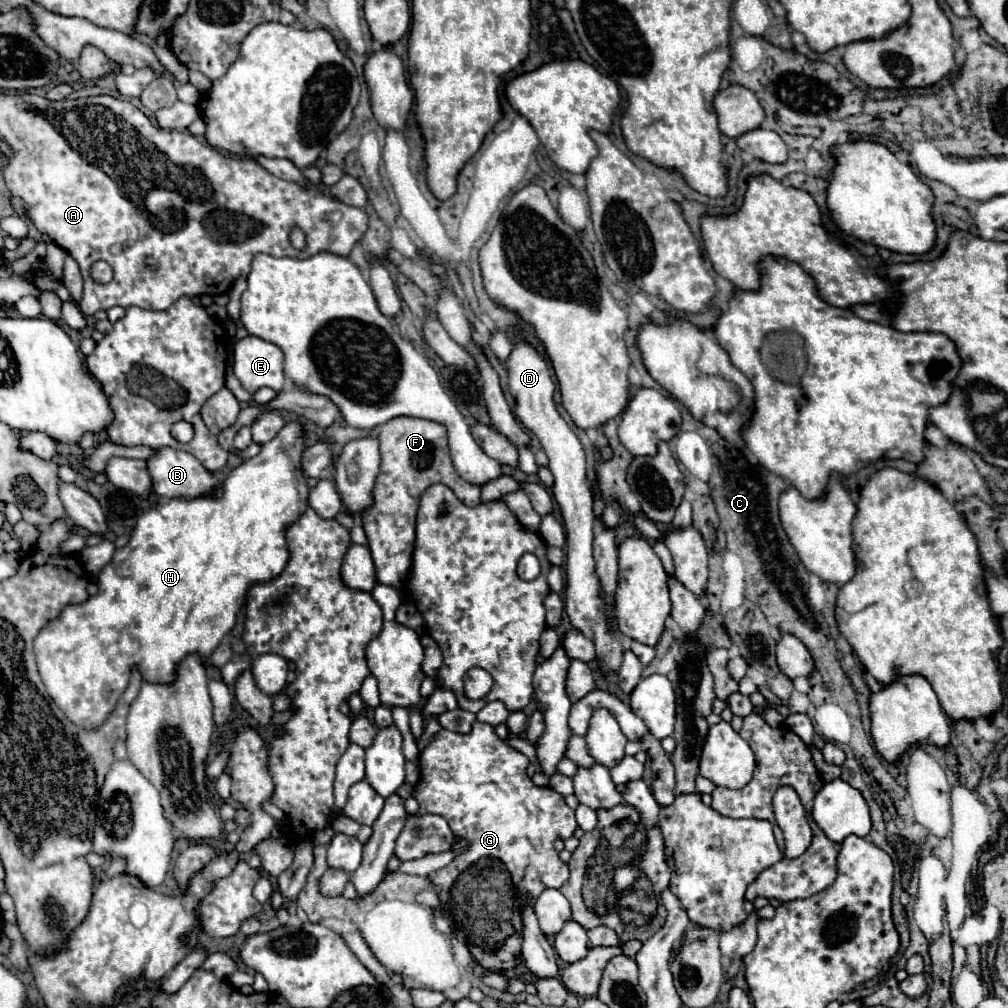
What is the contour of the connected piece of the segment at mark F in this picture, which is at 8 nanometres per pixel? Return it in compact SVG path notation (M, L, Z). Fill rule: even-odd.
M395 417L381 425L379 447L381 471L375 479L373 503L361 511L361 521L375 563L377 581L399 589L407 579L411 567L415 515L421 493L433 483L443 483L457 495L459 501L463 501L467 507L475 507L481 503L481 487L457 475L449 457L447 429L437 421L417 417Z

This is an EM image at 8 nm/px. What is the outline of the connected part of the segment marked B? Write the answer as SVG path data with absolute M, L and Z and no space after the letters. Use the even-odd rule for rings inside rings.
M161 447L157 453L147 461L149 473L153 479L153 491L159 497L177 497L177 499L197 499L197 497L221 497L223 485L217 475L207 471L193 455L185 451L175 451L171 447Z

